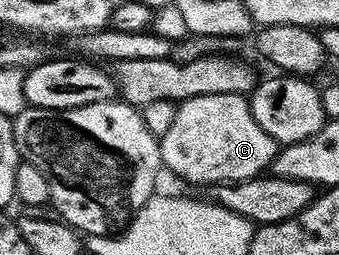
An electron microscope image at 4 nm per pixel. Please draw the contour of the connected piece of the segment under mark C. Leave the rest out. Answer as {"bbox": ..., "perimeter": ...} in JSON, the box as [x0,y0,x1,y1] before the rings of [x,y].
{"bbox":[159,95,279,187],"perimeter":[[[199,95],[180,102],[171,131],[159,144],[164,168],[198,187],[260,177],[279,152],[277,142],[255,123],[248,100],[239,95]]]}

